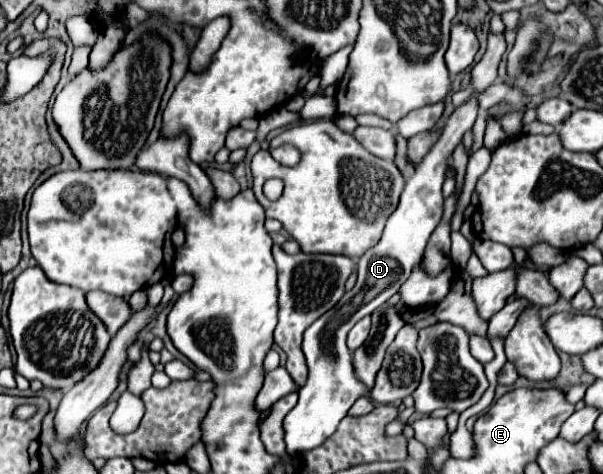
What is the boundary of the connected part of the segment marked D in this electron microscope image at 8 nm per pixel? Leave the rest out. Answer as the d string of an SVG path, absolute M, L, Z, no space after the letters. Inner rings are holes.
M471 96L467 102L455 108L455 112L451 114L451 118L443 128L439 142L431 148L431 152L423 158L423 162L415 166L415 174L405 182L399 206L387 218L381 240L359 258L355 288L345 292L343 298L331 310L327 310L327 314L317 318L317 322L313 322L313 326L305 330L303 354L309 366L309 378L307 378L307 384L299 390L297 406L283 420L283 432L285 432L283 440L291 456L299 456L307 450L323 446L323 442L335 434L339 422L347 416L355 400L365 396L365 386L355 378L355 372L353 372L351 352L347 348L347 332L361 318L369 316L375 308L379 308L385 300L389 300L409 278L413 266L423 258L425 246L433 230L439 226L443 218L441 186L445 180L449 156L453 154L455 146L461 142L463 134L473 126L477 112L479 112L479 102L475 96Z

